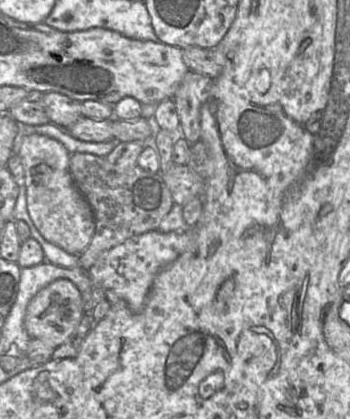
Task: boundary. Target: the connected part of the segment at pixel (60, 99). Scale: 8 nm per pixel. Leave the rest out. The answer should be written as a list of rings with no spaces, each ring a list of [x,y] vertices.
[[[60,92],[43,93],[40,101],[51,123],[68,129],[82,117],[82,104]]]

